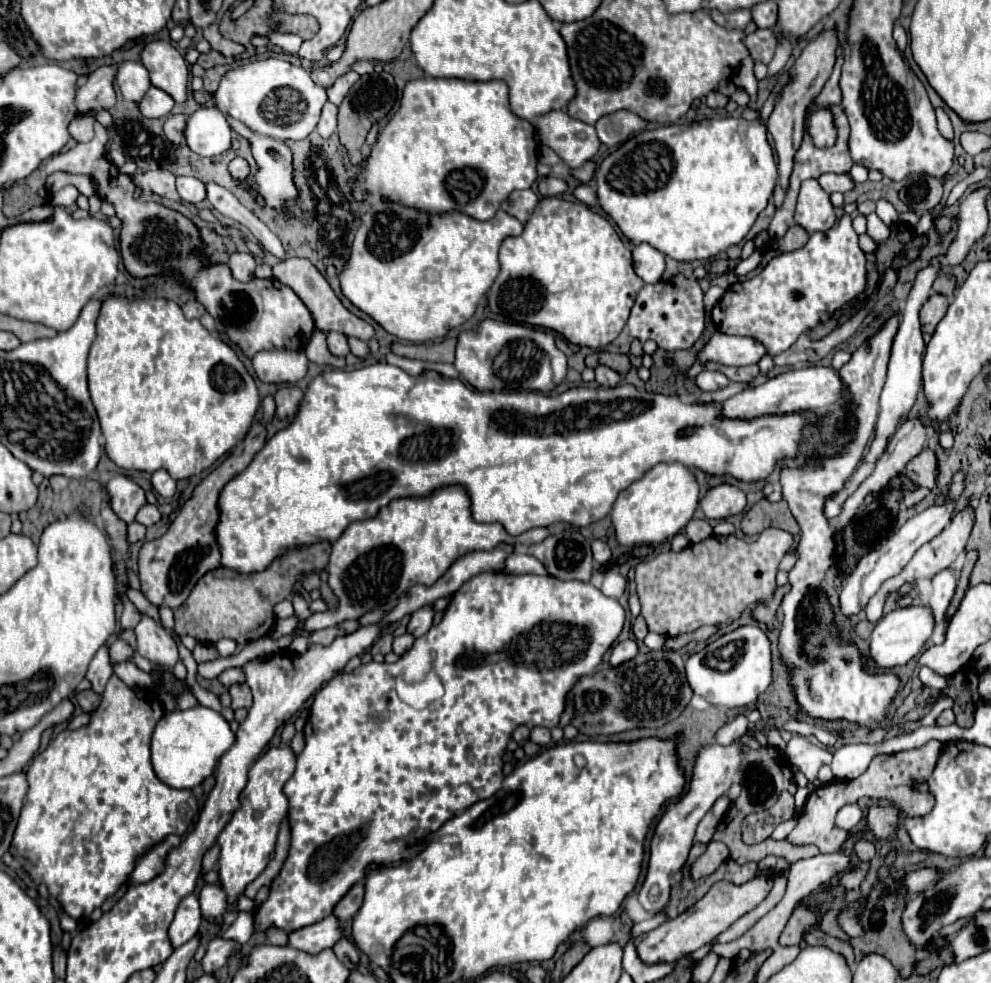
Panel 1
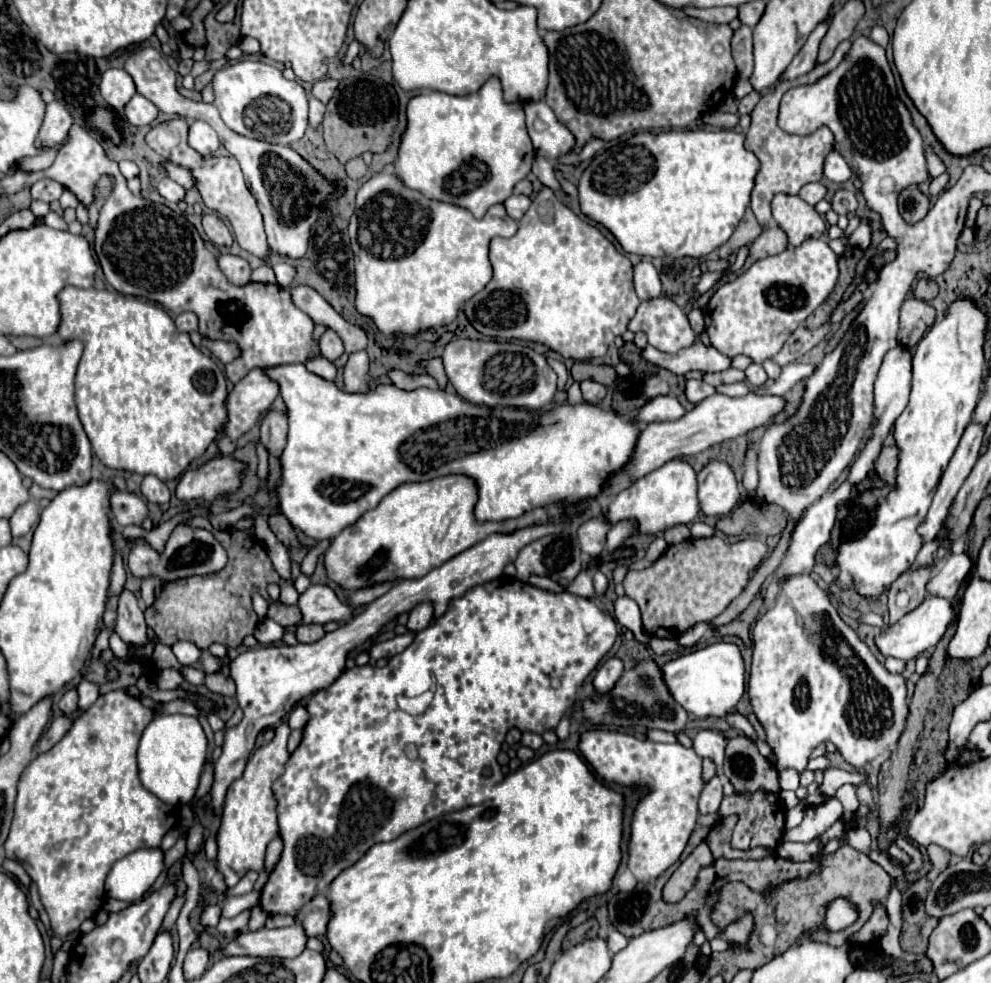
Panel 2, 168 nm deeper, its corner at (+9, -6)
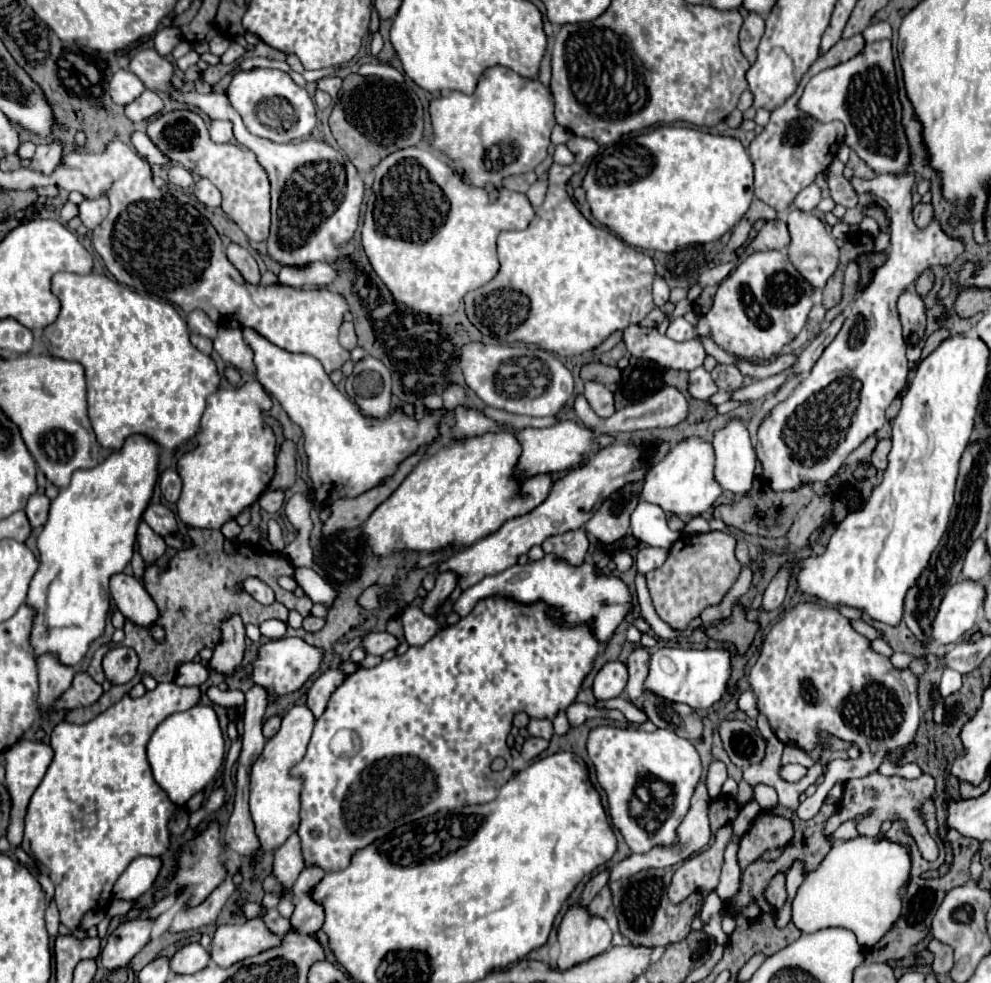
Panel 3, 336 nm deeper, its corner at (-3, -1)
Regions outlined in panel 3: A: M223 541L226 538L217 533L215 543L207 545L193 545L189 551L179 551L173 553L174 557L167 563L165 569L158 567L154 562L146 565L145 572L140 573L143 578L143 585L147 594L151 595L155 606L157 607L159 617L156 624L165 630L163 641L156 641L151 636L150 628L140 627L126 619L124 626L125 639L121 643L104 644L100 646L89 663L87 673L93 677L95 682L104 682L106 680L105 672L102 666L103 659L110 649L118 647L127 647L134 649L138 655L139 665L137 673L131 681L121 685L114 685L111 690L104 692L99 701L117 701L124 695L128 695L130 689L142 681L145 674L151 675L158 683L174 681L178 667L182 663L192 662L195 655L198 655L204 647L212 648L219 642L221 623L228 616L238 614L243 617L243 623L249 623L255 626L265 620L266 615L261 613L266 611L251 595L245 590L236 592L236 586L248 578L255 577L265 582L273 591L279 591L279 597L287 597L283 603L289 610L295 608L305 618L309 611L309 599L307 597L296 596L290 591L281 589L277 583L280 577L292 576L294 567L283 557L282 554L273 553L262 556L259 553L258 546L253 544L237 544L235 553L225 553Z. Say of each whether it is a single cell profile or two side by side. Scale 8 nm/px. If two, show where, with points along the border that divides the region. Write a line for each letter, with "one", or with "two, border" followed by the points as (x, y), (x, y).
A: one

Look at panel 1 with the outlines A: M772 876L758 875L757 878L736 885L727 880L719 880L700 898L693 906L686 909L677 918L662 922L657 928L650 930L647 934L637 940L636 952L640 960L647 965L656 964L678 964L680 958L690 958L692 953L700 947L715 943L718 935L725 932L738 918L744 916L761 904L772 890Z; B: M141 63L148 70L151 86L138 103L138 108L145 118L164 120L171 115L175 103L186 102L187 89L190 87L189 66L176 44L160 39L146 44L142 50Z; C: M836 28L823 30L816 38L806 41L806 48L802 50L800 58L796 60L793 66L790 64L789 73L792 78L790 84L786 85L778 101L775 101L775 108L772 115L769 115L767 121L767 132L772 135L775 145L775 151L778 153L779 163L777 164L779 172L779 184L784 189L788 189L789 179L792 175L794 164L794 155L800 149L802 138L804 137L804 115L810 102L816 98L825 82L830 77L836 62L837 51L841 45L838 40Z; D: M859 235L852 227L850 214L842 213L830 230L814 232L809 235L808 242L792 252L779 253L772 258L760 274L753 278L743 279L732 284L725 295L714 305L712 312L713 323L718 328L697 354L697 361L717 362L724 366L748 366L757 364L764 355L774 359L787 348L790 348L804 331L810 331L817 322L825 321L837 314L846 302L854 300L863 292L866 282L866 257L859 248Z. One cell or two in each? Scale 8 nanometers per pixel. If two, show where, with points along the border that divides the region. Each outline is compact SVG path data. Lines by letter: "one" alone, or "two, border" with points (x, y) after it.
A: one
B: two, border (151, 85), (162, 89), (175, 102)
C: one
D: two, border (718, 331), (753, 337), (765, 349), (766, 354)

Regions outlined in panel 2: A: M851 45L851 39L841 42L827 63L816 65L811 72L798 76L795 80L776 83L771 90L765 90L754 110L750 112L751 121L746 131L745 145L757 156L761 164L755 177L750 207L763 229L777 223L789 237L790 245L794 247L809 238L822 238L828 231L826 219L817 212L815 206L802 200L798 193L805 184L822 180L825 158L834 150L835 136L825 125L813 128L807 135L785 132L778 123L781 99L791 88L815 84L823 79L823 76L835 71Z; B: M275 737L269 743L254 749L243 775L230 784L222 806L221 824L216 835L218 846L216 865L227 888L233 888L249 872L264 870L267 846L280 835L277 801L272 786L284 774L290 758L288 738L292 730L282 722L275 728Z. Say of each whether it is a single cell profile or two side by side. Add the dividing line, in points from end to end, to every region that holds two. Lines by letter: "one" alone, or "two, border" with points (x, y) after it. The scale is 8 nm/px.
A: two, border (797, 194), (779, 192), (771, 200), (771, 215), (774, 222)
B: one

